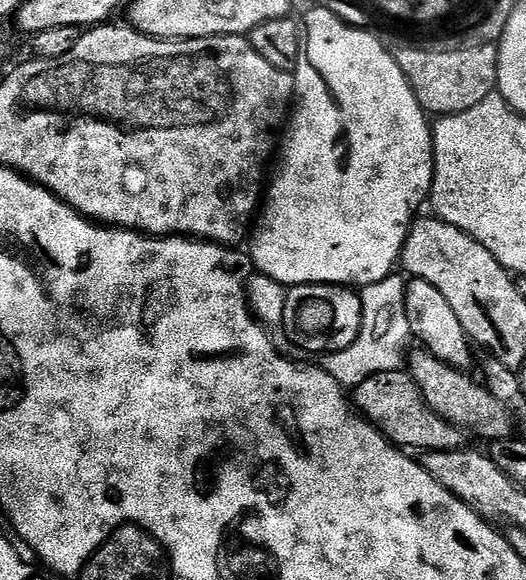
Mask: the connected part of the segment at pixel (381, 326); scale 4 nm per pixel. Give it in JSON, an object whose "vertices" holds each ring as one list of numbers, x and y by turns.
{"vertices":[[390,274,374,284,364,285,359,295,362,300,362,329,353,345,337,352,330,352,324,357,323,367,341,387,352,390,359,382,367,382,375,374,396,372,406,363,407,353,411,348,411,333,407,322,407,306,405,305,404,275]]}

